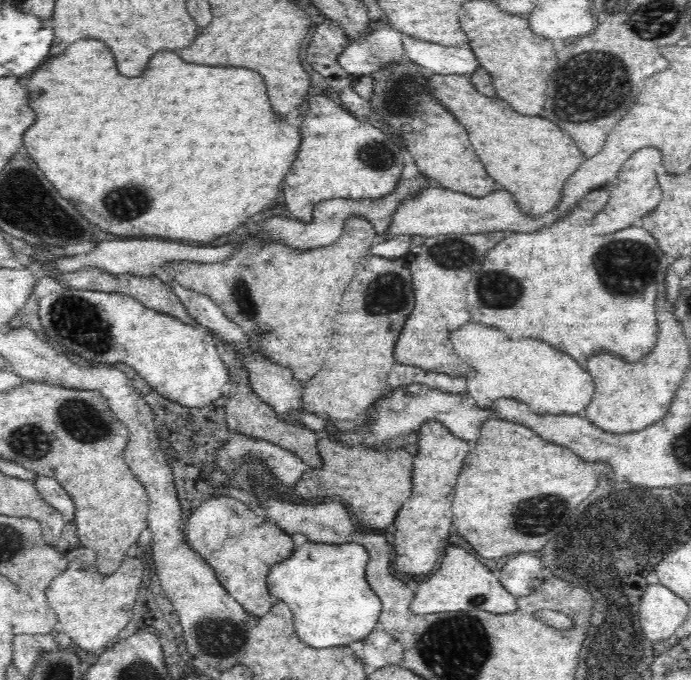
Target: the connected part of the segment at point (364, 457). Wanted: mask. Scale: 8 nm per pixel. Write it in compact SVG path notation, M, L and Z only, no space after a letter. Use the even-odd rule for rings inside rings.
M321 436L318 440L318 452L322 457L322 466L306 470L301 480L292 486L292 491L302 498L316 501L322 497L340 496L350 512L364 526L386 528L394 522L398 510L410 498L412 490L412 470L414 455L403 448L372 449L366 445L346 445L332 438Z

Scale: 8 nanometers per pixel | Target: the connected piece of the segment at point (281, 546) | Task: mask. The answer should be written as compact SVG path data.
M230 496L206 500L192 514L184 526L185 540L190 547L214 568L220 583L232 597L254 616L264 616L272 608L272 596L267 578L270 568L280 560L286 560L294 552L290 535L270 520L257 516L248 505Z

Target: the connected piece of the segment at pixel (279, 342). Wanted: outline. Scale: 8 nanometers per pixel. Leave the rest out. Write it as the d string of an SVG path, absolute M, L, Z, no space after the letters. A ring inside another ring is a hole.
M351 216L346 219L343 232L340 238L320 248L296 249L286 243L260 243L258 237L248 236L242 238L243 243L237 251L226 260L215 263L200 263L196 261L176 261L166 263L161 269L164 277L169 277L181 284L184 288L189 288L194 292L199 292L211 298L232 322L243 328L264 356L268 360L275 362L284 368L289 368L294 372L294 379L310 380L316 376L316 372L324 364L326 350L316 350L316 348L328 348L328 330L332 322L326 322L328 316L334 316L340 302L342 294L346 292L349 282L352 280L356 267L360 259L369 253L371 247L376 243L376 229L368 219L360 216ZM262 324L272 326L274 330L270 332L258 332Z

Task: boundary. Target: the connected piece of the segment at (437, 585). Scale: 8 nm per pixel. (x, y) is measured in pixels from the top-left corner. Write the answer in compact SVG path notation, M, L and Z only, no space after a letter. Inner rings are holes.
M450 544L441 562L442 564L440 564L440 568L436 568L436 572L424 576L424 580L419 580L414 600L410 605L410 610L414 614L437 615L443 612L467 611L468 609L480 609L494 614L508 614L517 609L517 597L502 587L497 572L492 572L485 565L480 564L472 552L466 552L462 546Z

